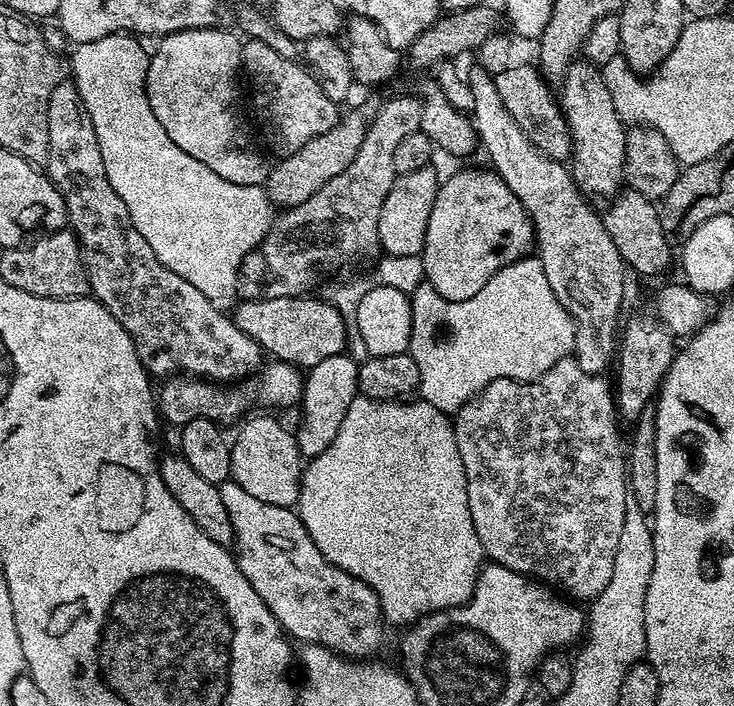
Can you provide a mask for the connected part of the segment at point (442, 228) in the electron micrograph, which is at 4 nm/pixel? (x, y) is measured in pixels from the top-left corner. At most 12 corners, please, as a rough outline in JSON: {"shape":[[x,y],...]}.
{"shape":[[495,171],[456,172],[430,210],[427,283],[478,294],[534,248]]}

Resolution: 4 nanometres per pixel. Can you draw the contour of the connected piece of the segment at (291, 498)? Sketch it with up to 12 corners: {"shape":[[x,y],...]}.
{"shape":[[256,416],[232,445],[246,494],[292,508],[302,457],[293,429]]}

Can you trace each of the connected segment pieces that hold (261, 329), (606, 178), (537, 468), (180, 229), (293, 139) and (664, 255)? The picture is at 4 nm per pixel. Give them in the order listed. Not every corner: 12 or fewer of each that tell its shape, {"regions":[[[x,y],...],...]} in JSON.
{"regions":[[[248,298],[231,313],[269,357],[307,370],[350,344],[327,299]],[[576,58],[561,83],[572,178],[613,197],[627,131],[604,75]],[[565,358],[454,416],[485,557],[576,602],[630,495],[614,388]],[[135,35],[75,45],[71,79],[138,234],[221,298],[272,228],[150,110]],[[245,39],[260,132],[283,158],[342,112],[296,60]],[[621,191],[602,219],[625,265],[644,278],[674,248],[657,205]]]}

